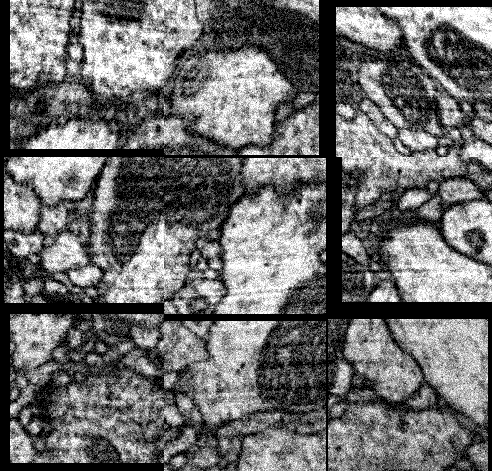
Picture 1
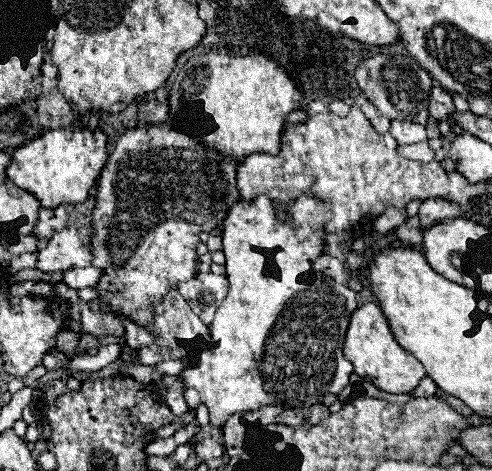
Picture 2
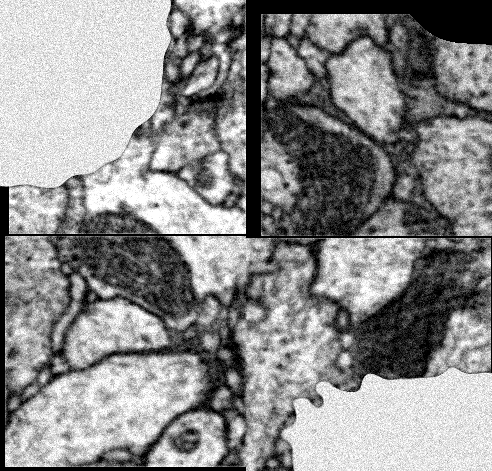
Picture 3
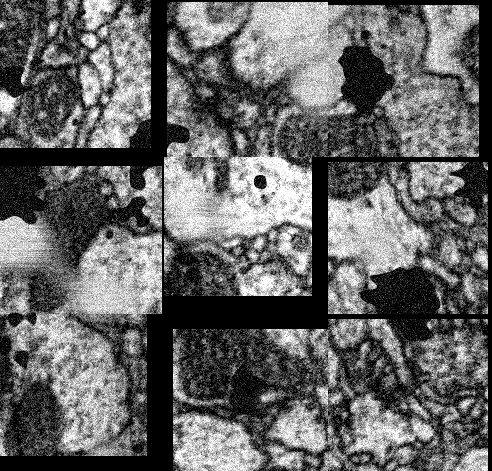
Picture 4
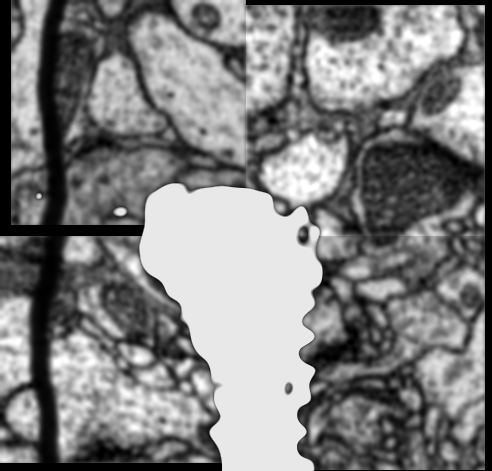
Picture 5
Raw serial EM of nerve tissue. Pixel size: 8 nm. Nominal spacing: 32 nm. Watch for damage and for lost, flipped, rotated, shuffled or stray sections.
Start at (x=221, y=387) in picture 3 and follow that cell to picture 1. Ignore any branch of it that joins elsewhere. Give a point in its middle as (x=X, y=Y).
(x=430, y=212)

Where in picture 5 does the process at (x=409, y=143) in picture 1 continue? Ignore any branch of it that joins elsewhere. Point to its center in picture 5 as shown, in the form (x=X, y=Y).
(x=139, y=355)

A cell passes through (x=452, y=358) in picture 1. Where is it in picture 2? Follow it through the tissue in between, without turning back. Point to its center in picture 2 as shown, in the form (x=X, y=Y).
(x=447, y=328)

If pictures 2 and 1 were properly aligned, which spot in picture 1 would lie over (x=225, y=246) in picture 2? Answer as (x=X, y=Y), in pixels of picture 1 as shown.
(x=221, y=248)

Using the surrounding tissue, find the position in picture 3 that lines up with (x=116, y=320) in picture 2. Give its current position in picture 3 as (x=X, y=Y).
(x=202, y=87)

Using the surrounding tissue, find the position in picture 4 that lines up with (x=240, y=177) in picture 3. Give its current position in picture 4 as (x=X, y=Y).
(x=277, y=258)

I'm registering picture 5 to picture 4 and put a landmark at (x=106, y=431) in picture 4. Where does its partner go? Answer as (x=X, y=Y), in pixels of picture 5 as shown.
(x=317, y=86)

